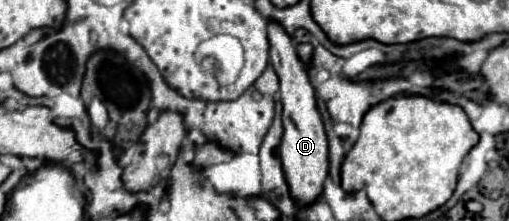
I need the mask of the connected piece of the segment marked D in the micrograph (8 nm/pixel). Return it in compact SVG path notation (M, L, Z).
M267 19L269 43L271 43L271 65L281 81L281 103L283 103L283 141L279 147L279 157L283 163L283 171L287 175L287 185L291 197L297 203L311 203L323 191L323 181L329 173L329 149L327 149L327 133L323 127L323 119L317 111L315 87L311 85L305 63L299 59L295 51L293 39L287 31L273 19Z

